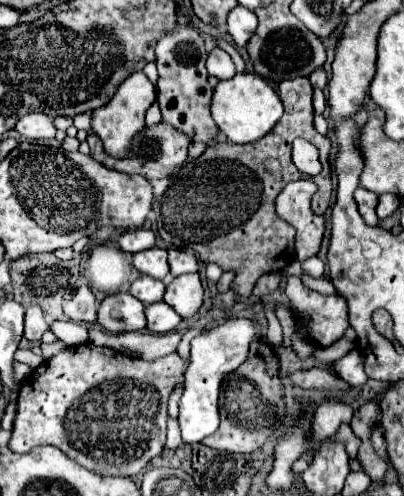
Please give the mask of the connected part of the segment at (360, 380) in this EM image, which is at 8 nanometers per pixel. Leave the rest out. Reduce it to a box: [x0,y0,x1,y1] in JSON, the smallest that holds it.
[332,346,368,386]

